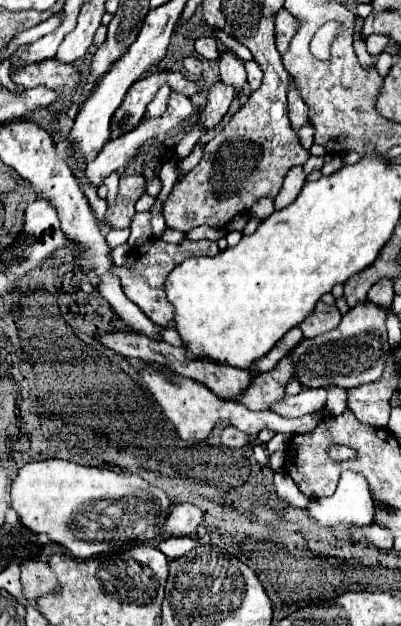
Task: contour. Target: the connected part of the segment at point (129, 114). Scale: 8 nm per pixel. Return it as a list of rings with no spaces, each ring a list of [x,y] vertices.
[[[163,69],[149,73],[147,77],[135,81],[135,85],[131,85],[121,107],[115,111],[113,121],[111,121],[111,139],[125,135],[127,131],[135,129],[143,121],[145,109],[153,101],[155,93],[161,85],[169,85],[173,91],[183,93],[189,99],[193,99],[193,95],[199,93],[199,83],[187,79],[185,73],[163,71]]]

